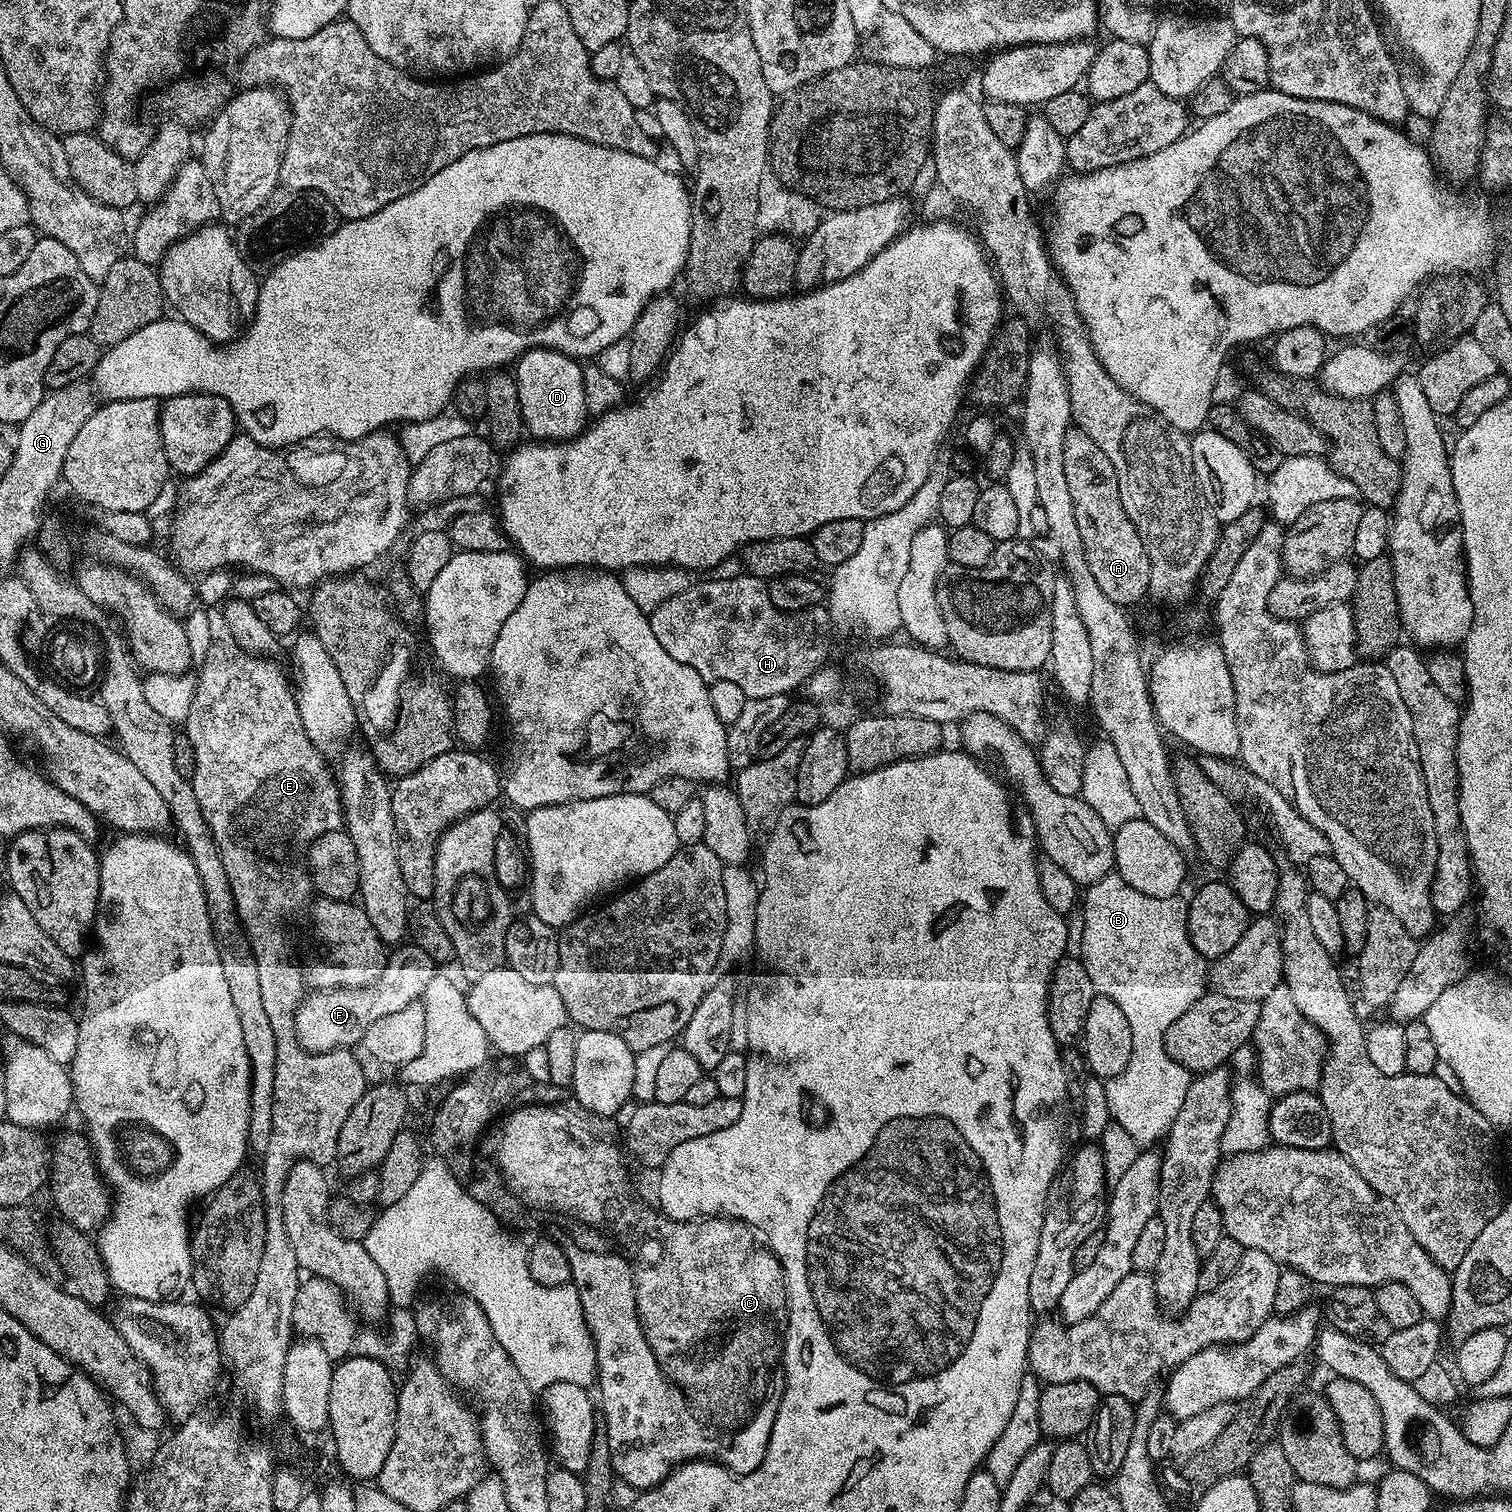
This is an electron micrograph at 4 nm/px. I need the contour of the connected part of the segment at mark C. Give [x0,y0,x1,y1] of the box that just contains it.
[632,1214,788,1434]

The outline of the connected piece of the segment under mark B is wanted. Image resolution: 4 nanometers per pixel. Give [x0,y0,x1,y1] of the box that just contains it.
[1080,874,1209,1146]

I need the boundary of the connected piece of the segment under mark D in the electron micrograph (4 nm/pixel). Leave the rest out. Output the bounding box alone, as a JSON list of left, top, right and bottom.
[514,348,590,442]

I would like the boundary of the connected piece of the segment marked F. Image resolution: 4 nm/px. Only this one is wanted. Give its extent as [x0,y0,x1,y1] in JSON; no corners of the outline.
[294,942,438,1052]

